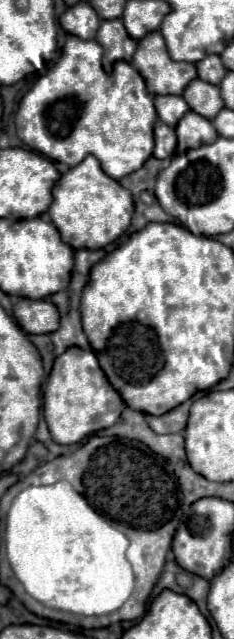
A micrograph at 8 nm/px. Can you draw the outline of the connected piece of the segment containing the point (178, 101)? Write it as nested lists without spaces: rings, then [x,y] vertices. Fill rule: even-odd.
[[[155,96],[155,108],[167,126],[177,126],[177,122],[183,118],[183,114],[189,110],[187,102],[181,96]]]

